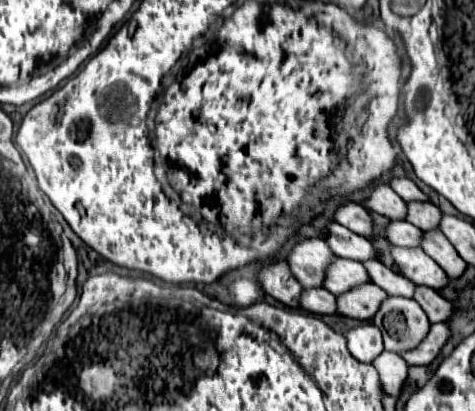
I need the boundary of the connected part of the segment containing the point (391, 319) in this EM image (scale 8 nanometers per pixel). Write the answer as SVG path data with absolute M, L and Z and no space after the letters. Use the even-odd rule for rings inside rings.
M394 295L384 299L372 323L382 331L384 349L394 353L414 349L430 329L426 313L414 299Z

